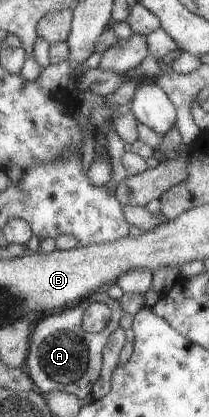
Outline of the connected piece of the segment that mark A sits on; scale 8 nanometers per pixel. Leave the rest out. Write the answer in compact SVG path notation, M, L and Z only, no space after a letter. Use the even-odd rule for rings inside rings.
M94 292L80 302L65 307L57 314L38 318L25 366L36 384L36 389L42 394L52 391L67 392L79 396L82 400L92 395L95 382L102 376L103 356L106 345L109 344L109 336L121 326L124 313L118 299L110 298L107 293ZM96 301L102 301L111 306L113 317L110 326L102 332L89 333L83 327L84 315L87 308Z

